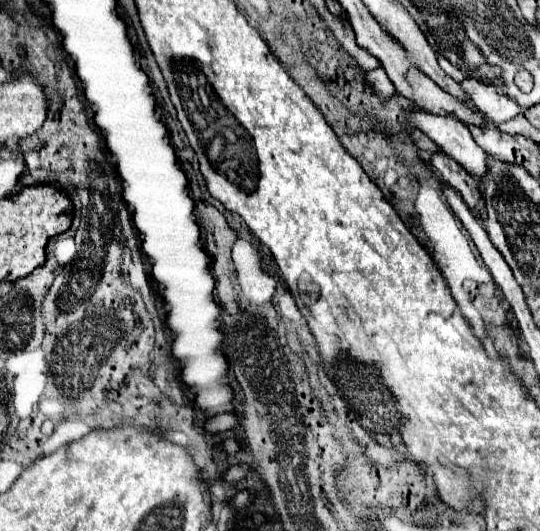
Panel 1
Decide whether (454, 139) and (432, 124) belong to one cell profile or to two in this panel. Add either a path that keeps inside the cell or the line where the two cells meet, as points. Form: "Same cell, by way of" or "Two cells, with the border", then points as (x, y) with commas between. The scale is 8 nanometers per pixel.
Same cell, by way of (446, 129)

